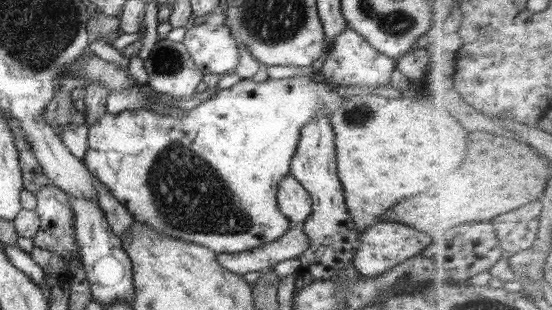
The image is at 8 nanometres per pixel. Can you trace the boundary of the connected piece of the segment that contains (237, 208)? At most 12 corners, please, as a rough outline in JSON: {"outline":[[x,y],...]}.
{"outline":[[241,79],[182,117],[106,111],[82,159],[134,220],[216,254],[294,224],[300,129],[350,96]]}

